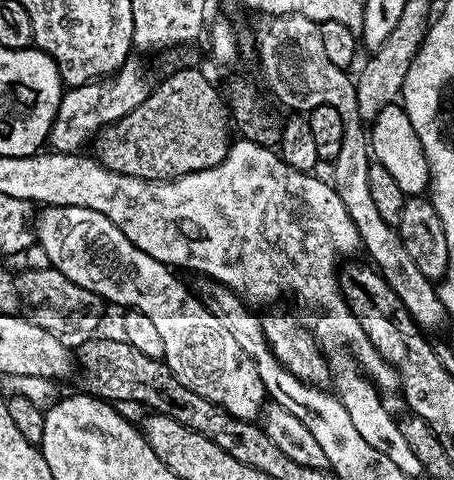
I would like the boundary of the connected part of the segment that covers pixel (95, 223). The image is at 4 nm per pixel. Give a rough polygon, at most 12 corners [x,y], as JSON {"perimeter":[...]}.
{"perimeter":[[47,205],[36,241],[103,302],[148,315],[166,365],[232,416],[256,363],[171,266],[100,211]]}

